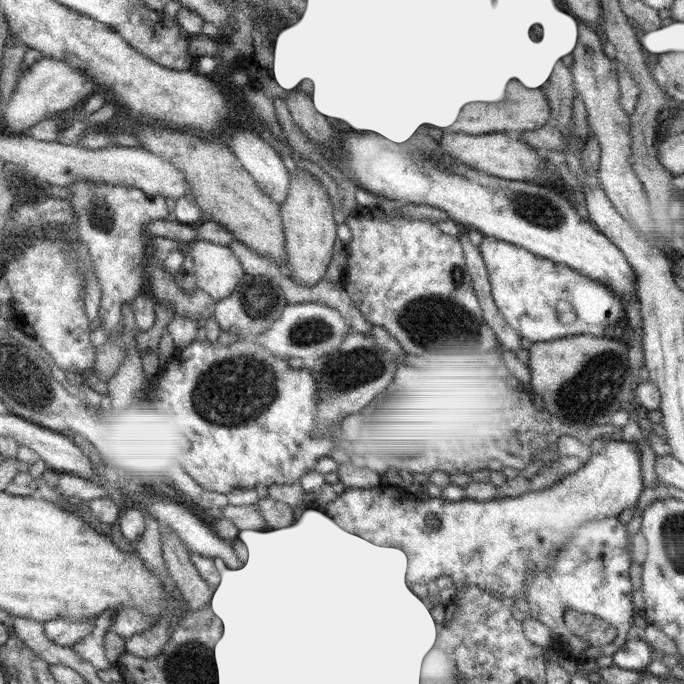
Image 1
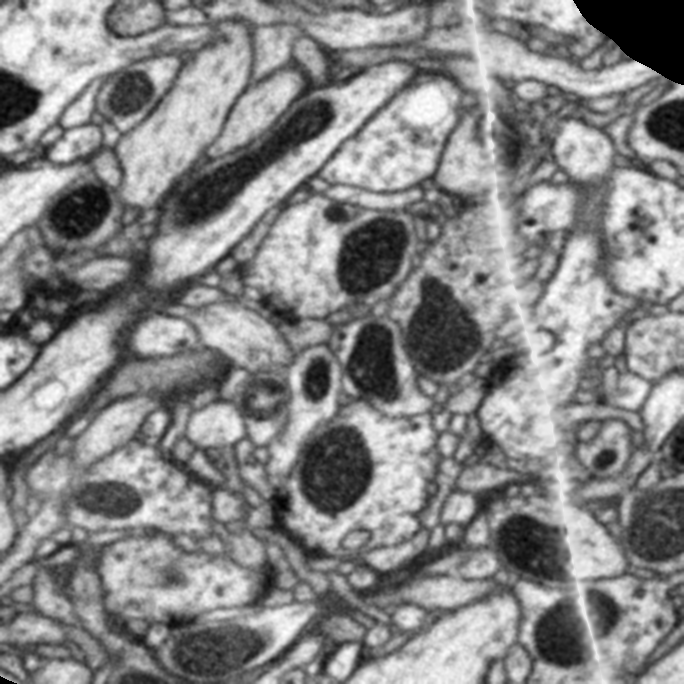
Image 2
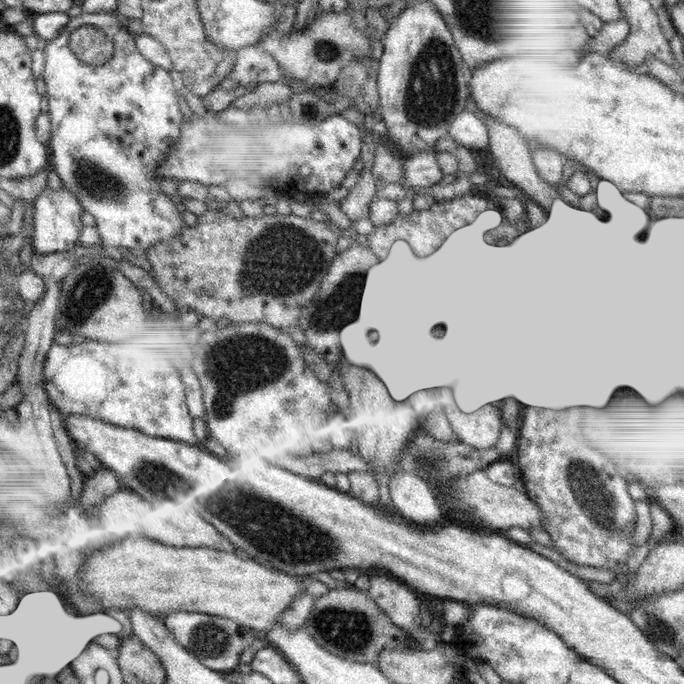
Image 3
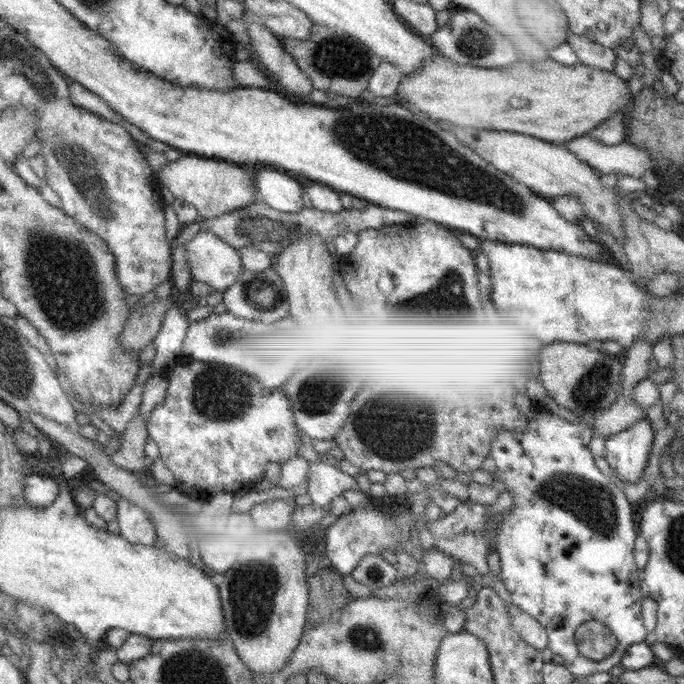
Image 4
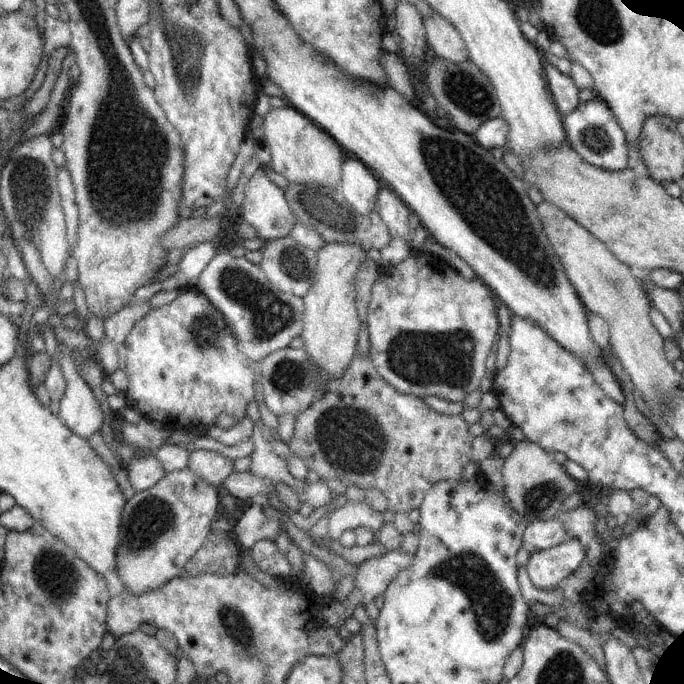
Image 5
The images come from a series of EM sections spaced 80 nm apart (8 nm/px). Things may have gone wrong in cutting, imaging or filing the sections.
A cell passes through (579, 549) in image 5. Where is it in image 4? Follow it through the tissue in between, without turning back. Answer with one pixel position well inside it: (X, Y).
(627, 453)

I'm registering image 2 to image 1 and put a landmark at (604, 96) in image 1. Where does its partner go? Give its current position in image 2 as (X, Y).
(246, 1)

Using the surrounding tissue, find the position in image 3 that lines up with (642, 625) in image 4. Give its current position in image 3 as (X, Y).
(43, 55)

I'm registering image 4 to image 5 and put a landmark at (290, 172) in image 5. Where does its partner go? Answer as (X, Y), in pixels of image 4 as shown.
(218, 214)

